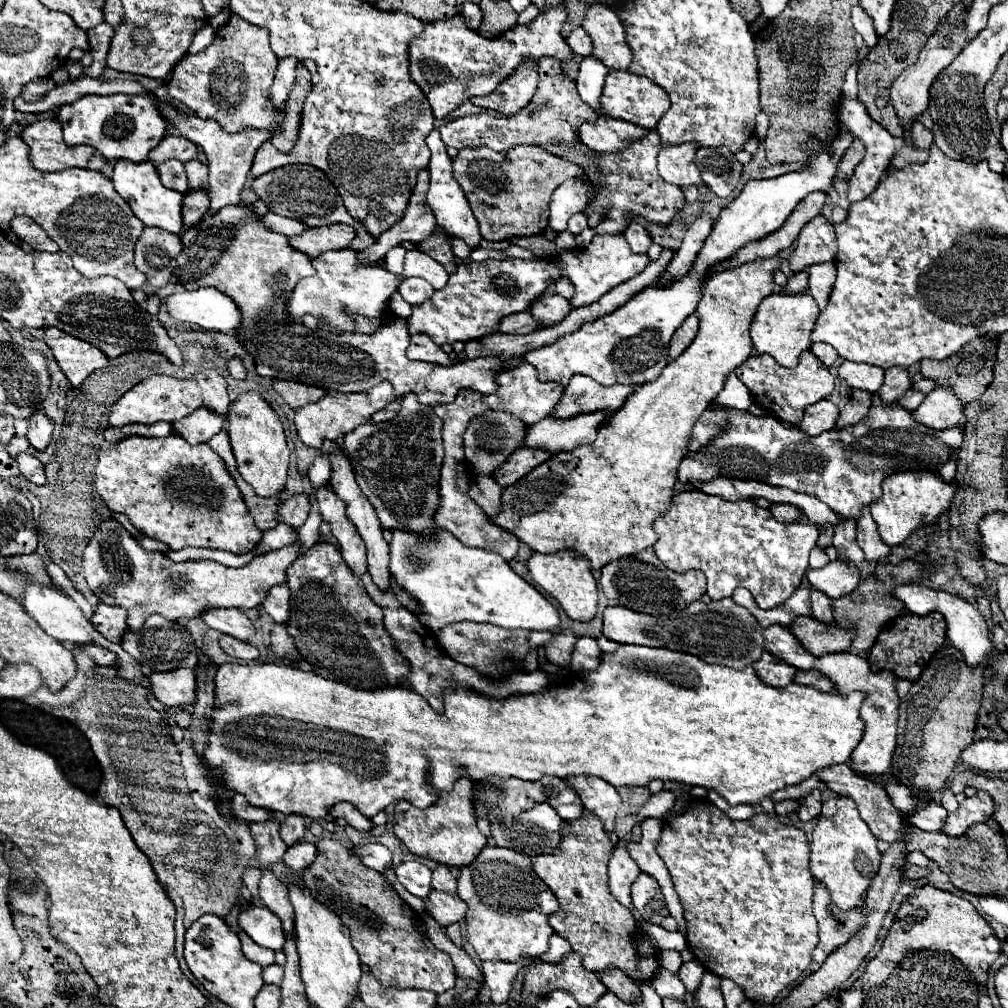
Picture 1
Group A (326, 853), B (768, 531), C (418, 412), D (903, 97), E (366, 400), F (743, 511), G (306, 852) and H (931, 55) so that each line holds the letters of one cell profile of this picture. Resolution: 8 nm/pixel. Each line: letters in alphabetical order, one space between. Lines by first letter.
A
B F
C
D H
E
G

